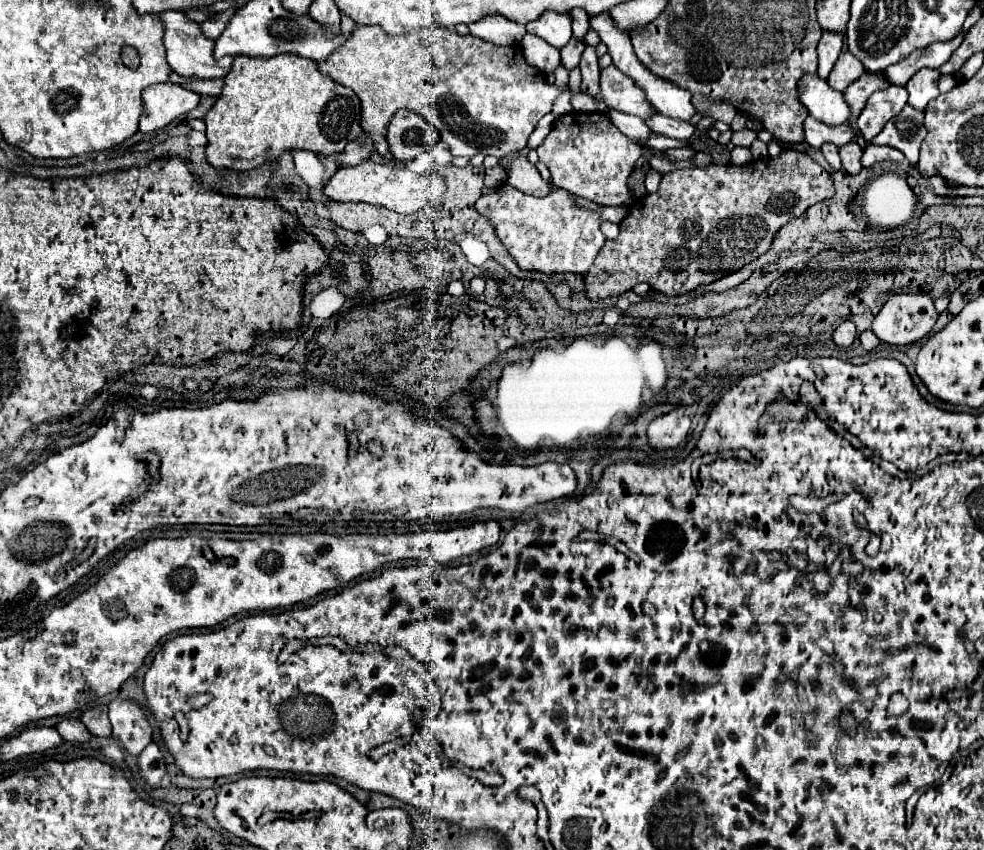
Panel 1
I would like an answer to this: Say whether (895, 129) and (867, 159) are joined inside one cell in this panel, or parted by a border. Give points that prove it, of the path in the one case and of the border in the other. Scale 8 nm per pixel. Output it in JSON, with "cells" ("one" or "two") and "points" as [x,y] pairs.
{"cells":"two","points":[[871,144],[895,147],[896,149],[899,149],[900,151],[902,151],[902,153],[904,153],[906,161]]}

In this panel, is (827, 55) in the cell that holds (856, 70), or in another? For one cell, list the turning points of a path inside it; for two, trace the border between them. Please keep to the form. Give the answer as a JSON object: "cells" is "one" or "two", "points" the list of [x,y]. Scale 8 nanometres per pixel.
{"cells":"two","points":[[827,80],[828,75],[830,75],[832,69],[835,67],[836,61],[839,59],[840,53],[845,48]]}

